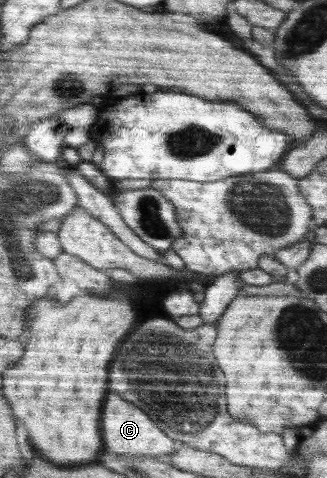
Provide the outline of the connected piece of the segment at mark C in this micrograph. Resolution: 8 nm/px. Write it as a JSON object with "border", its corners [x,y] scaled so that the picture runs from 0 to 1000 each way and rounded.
{"border":[[[336,824],[336,845],[324,845],[324,941],[349,952],[394,954],[508,954],[538,946],[544,925],[495,904],[471,883],[446,870],[434,856],[404,849],[355,824]]]}

